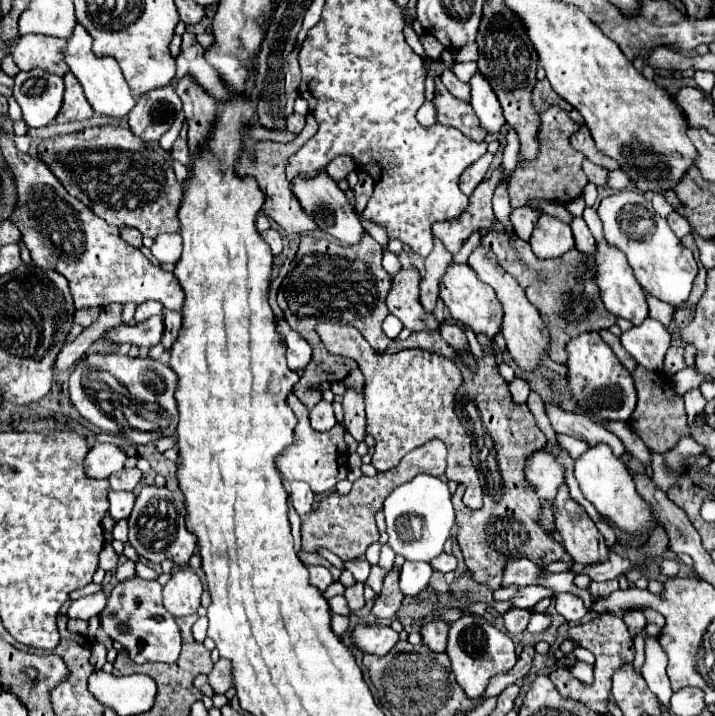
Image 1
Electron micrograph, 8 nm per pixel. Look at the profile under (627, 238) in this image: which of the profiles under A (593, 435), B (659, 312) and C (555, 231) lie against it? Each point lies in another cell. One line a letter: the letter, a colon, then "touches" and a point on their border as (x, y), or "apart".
A: apart
B: touches (659, 299)
C: apart

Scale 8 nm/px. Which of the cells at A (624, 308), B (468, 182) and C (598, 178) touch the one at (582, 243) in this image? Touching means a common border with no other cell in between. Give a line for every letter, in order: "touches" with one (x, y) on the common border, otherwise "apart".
A: touches (591, 233)
B: apart
C: apart

